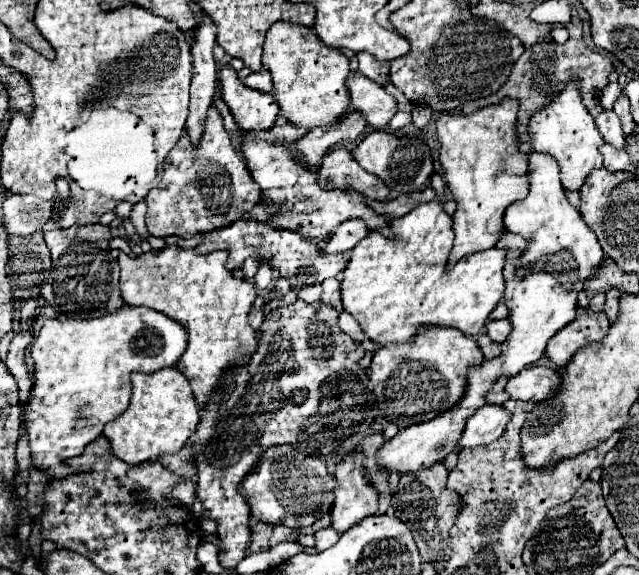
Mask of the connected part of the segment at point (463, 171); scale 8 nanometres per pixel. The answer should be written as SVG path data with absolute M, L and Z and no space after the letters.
M506 98L498 104L490 104L472 114L440 112L436 120L436 134L442 144L440 162L444 166L446 182L454 194L458 210L454 212L456 240L450 252L450 266L472 252L494 248L502 226L502 212L508 204L524 200L528 196L528 184L522 172L526 172L526 154L518 150L516 130L518 100Z

